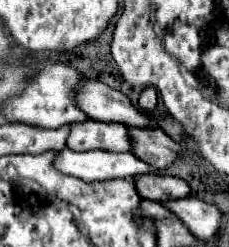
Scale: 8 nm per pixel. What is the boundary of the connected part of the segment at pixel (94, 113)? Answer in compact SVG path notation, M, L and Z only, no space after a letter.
M85 79L83 89L79 89L79 107L97 121L121 123L139 129L155 129L157 121L135 109L127 95L111 89L101 81Z

